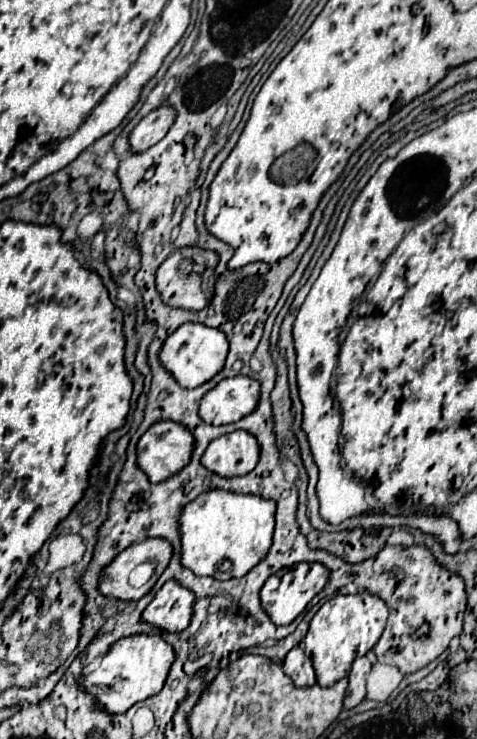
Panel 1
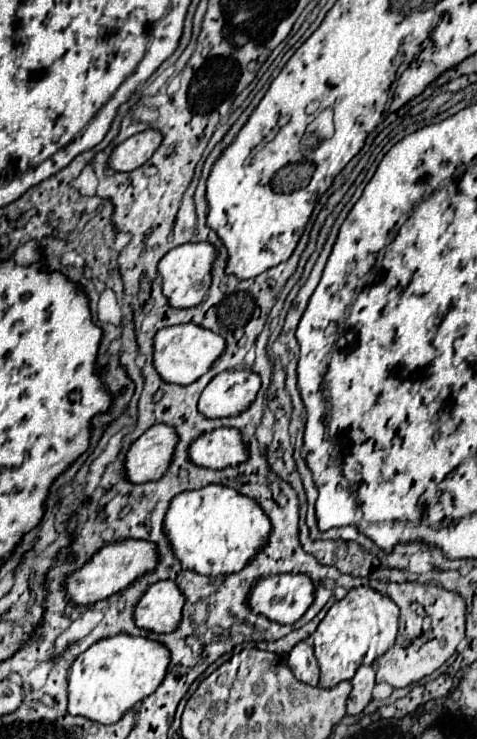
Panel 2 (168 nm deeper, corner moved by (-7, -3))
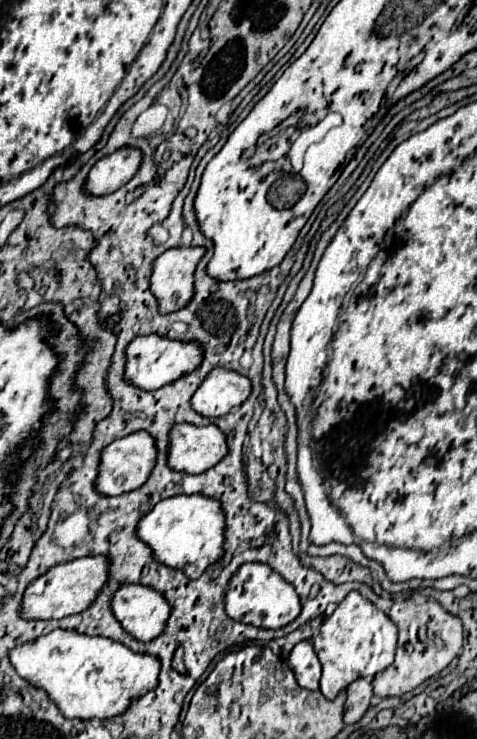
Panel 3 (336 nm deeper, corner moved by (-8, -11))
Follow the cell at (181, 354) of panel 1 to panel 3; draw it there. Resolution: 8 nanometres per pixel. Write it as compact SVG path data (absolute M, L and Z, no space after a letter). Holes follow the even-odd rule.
M145 335L137 337L129 347L127 347L127 365L125 365L125 381L153 391L161 389L167 383L173 383L175 379L181 379L183 375L189 375L199 367L203 361L203 347L195 343L195 339L183 343L177 339L163 339L161 335Z

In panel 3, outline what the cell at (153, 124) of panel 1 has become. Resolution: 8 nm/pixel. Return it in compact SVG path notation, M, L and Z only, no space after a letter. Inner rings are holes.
M123 147L93 165L87 175L85 189L91 195L113 193L135 177L139 163L143 163L143 153L137 147Z

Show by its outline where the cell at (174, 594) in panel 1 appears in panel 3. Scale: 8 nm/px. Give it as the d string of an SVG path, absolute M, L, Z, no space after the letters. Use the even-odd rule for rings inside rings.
M123 585L113 597L113 613L123 629L139 641L151 641L163 633L171 605L159 591L145 585Z

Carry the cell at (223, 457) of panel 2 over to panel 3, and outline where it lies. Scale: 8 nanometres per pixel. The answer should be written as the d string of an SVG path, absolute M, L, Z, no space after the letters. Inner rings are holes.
M189 423L175 425L171 431L171 451L169 451L169 467L185 473L203 473L219 459L227 455L227 439L215 425L195 427Z

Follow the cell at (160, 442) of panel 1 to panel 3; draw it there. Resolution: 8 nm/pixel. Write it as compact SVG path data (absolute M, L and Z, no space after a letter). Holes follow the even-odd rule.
M137 431L131 433L123 439L113 441L109 447L103 449L101 453L101 465L99 465L99 475L97 475L97 491L103 495L121 495L133 489L139 489L151 475L155 467L157 451L155 451L155 439L147 435L147 431Z

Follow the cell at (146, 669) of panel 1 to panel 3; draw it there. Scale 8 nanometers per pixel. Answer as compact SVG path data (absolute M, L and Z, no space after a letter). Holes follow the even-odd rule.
M55 629L33 643L15 647L9 653L15 671L33 685L43 687L67 719L111 719L123 715L133 699L159 685L161 661L147 653L135 653L123 643L107 637L77 635Z

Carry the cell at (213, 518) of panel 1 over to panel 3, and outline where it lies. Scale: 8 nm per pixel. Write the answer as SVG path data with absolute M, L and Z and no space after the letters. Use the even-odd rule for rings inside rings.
M175 495L159 501L155 509L139 521L137 535L153 549L157 561L183 571L189 579L199 579L211 563L223 559L225 513L221 503L207 495Z

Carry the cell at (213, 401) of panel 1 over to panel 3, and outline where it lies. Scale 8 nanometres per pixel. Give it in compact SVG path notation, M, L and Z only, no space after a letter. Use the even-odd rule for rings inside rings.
M213 369L195 391L191 405L203 417L219 417L243 405L247 395L251 395L249 377L227 369Z

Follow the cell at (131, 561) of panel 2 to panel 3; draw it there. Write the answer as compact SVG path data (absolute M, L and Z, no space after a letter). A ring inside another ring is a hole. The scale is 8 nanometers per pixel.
M89 555L83 559L73 559L55 565L39 579L35 579L23 597L21 615L25 619L63 619L67 615L77 615L95 603L95 595L107 585L107 555Z

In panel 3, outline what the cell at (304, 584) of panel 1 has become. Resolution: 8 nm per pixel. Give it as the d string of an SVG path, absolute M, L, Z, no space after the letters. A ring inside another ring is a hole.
M245 563L229 581L225 593L225 611L239 623L251 623L263 629L279 629L299 617L301 599L295 587L291 587L291 583L287 583L279 573L271 571L271 567L263 563Z

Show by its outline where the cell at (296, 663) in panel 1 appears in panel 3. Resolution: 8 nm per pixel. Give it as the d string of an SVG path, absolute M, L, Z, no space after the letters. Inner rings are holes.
M301 641L293 647L289 655L289 667L295 673L299 687L317 691L321 679L321 663L313 651L311 641Z

